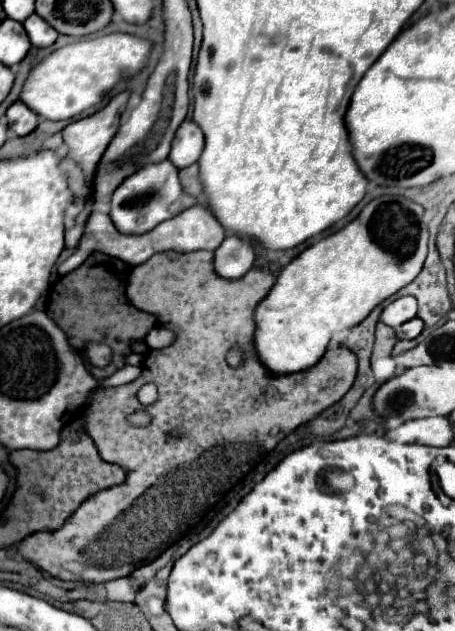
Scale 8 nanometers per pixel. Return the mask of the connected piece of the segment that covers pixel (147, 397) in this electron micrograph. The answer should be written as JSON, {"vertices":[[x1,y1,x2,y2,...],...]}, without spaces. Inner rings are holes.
{"vertices":[[152,383,145,384,139,390,137,394,139,402,143,406,152,405,157,399,157,389,156,386]]}

